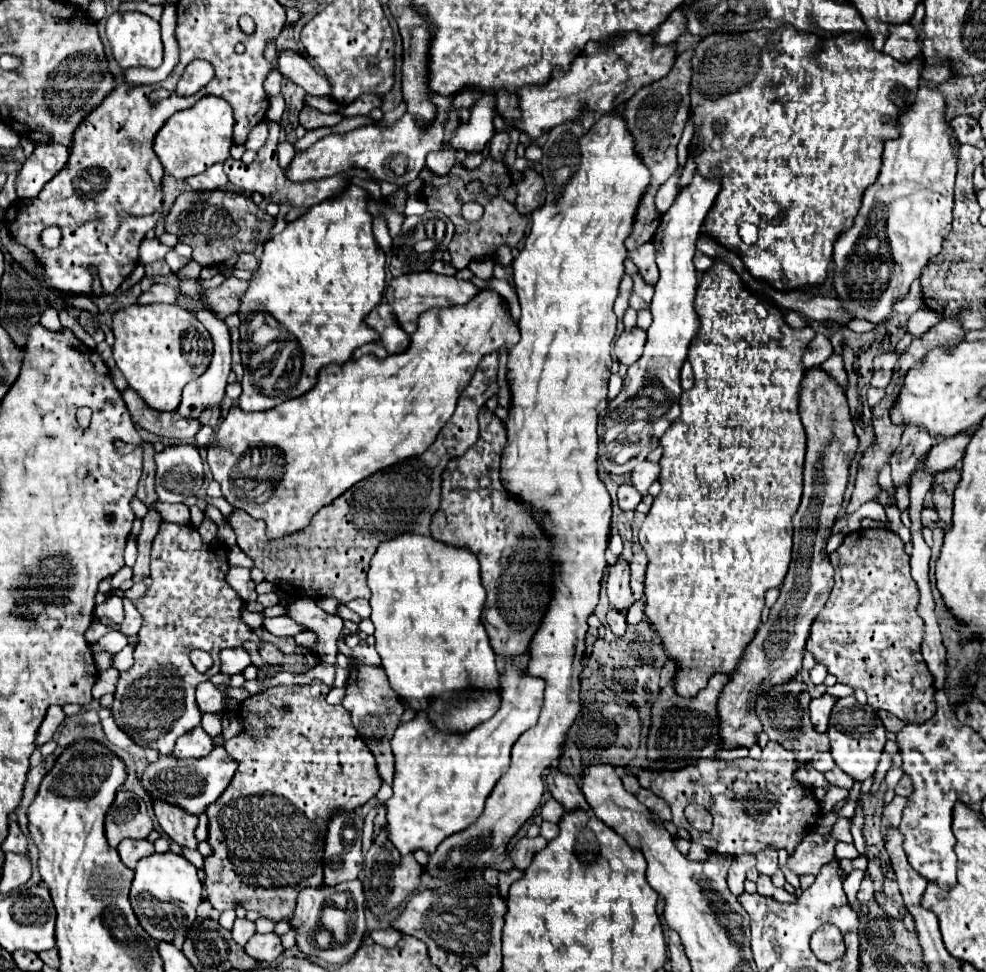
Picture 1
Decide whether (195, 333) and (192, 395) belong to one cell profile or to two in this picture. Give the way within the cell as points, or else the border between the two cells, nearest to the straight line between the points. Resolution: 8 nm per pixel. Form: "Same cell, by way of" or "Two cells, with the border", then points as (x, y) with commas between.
Two cells, with the border (177, 411), (185, 386), (189, 382), (200, 378), (209, 368), (211, 350)

